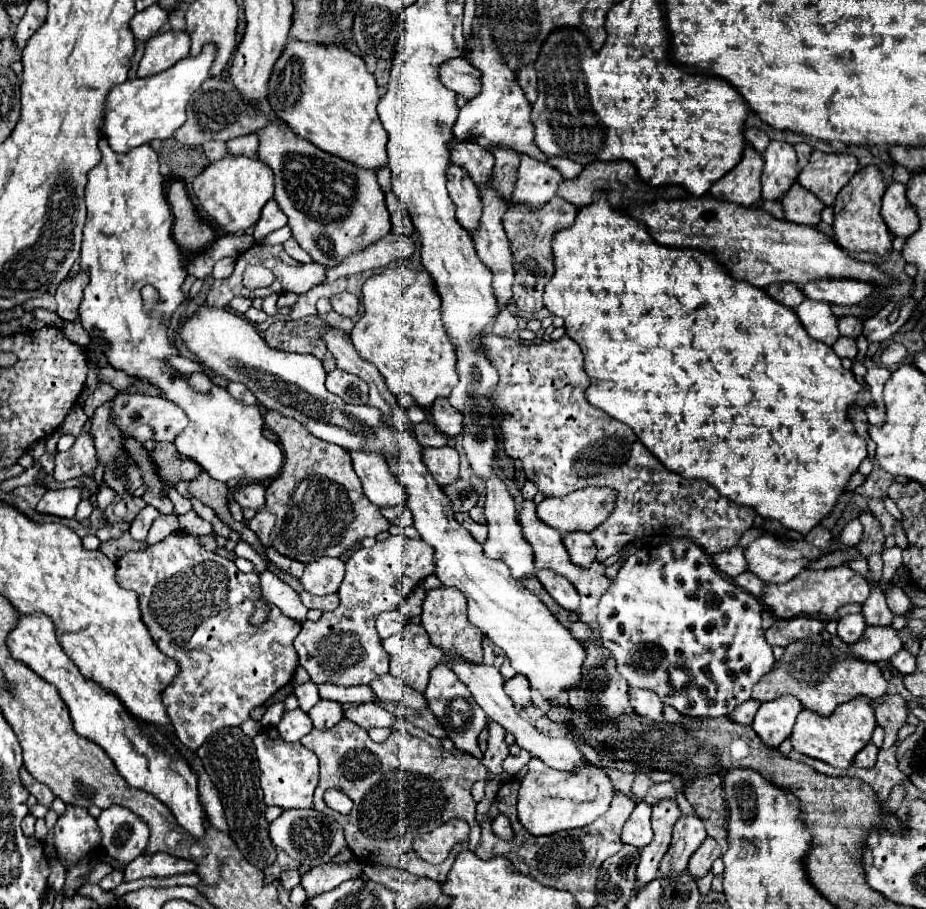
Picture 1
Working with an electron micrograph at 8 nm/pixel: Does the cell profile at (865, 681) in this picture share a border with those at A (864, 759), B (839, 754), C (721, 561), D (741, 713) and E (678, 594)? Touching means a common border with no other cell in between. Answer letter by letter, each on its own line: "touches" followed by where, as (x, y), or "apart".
A: apart
B: touches (837, 707)
C: apart
D: touches (756, 700)
E: touches (761, 678)

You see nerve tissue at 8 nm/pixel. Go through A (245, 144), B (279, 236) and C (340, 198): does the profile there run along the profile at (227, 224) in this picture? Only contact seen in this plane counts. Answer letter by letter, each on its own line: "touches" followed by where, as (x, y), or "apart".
A: touches (242, 155)
B: apart
C: touches (272, 173)

